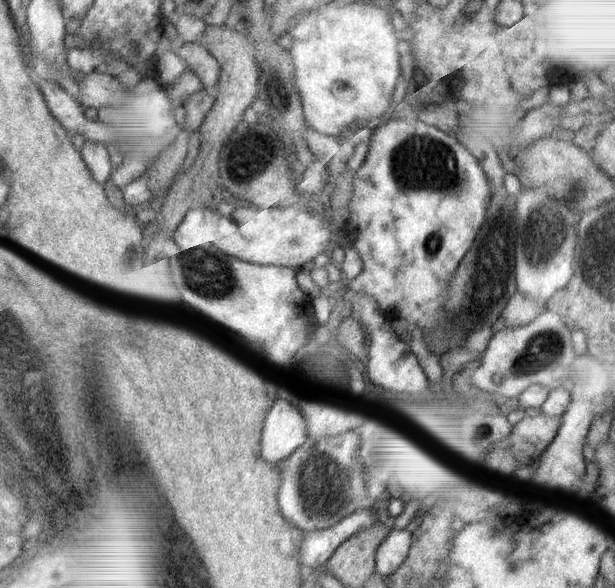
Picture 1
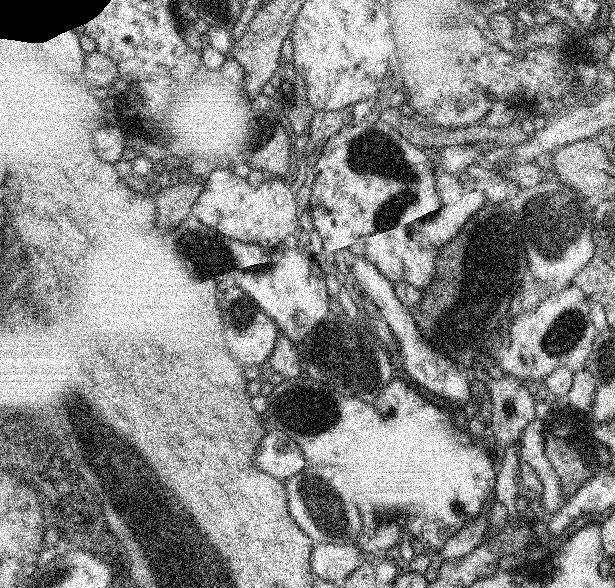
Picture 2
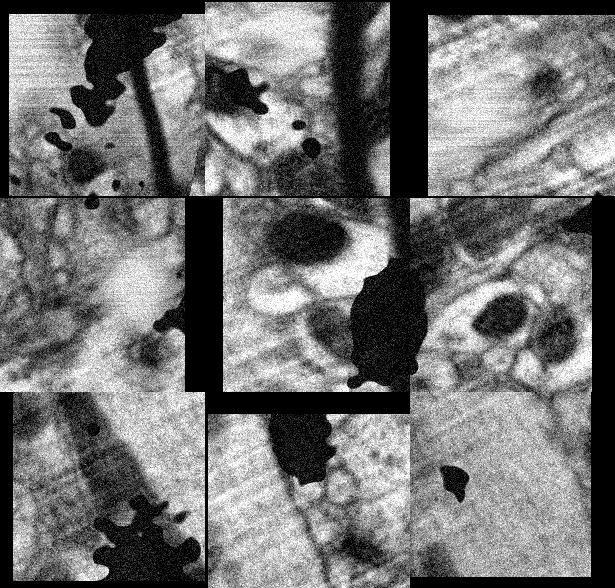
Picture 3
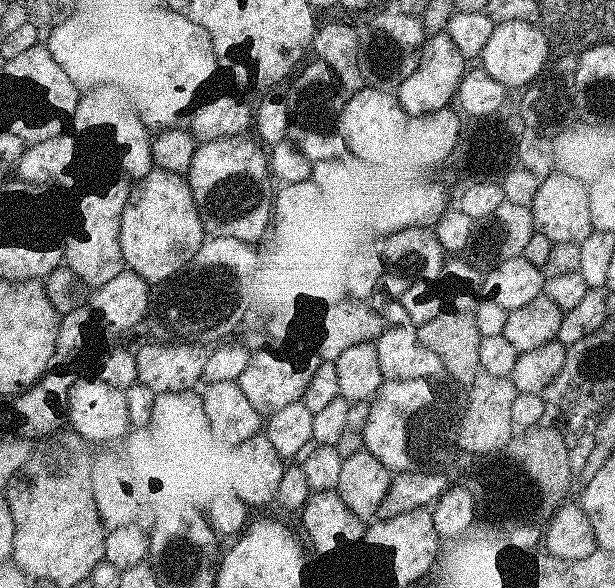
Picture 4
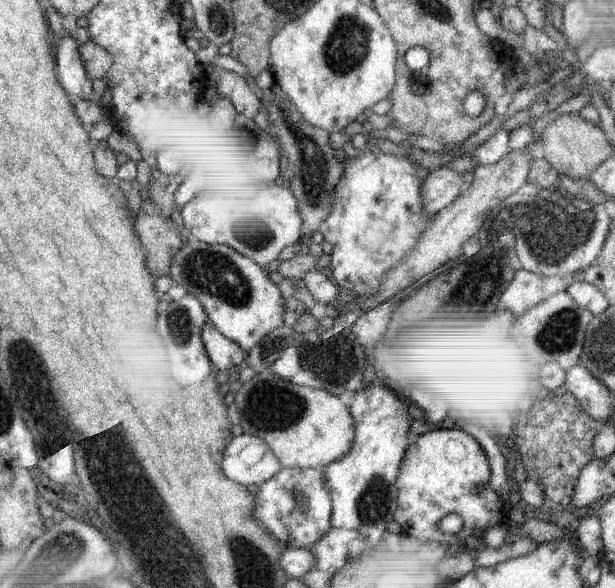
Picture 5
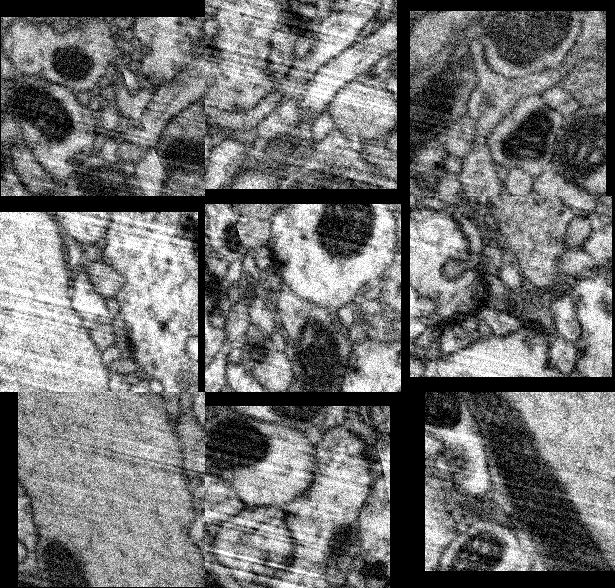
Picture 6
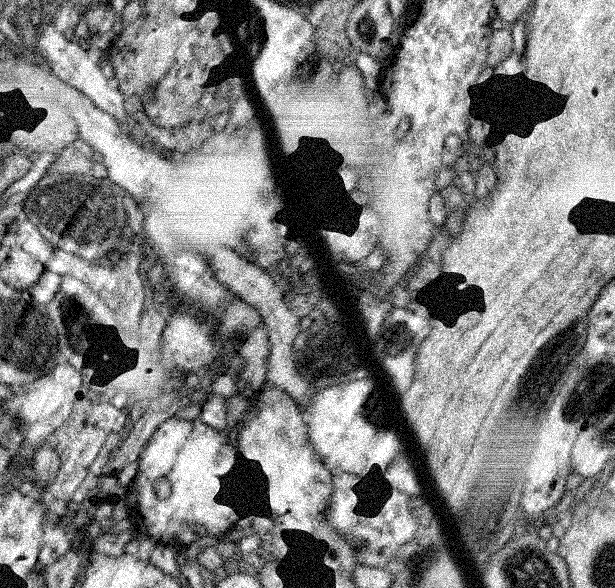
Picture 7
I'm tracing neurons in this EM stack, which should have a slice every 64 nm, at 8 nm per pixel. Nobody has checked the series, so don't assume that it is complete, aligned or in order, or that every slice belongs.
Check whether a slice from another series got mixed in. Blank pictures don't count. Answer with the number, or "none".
4

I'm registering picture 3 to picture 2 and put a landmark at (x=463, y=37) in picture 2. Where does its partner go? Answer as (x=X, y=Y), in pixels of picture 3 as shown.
(x=480, y=26)

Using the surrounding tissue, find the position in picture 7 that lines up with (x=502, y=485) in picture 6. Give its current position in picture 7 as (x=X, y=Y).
(x=513, y=501)

